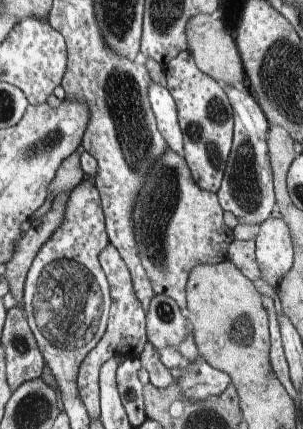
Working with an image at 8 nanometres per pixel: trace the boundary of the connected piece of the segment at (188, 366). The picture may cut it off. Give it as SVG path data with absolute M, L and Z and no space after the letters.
M202 356L192 363L185 361L174 374L174 382L181 385L183 394L191 400L219 396L232 383L229 373L212 367Z

